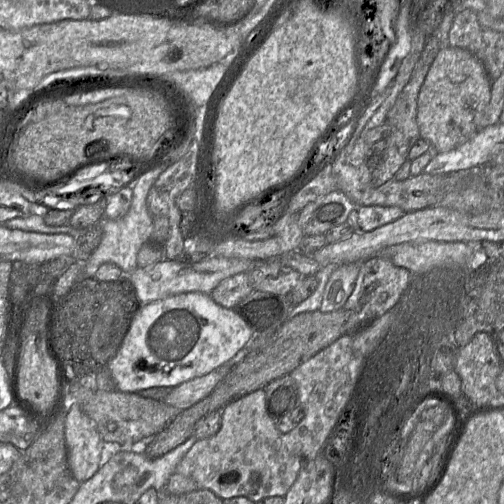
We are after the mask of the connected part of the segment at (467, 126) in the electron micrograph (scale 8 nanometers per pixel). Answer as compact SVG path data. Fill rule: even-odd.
M452 46L439 51L420 88L417 103L420 137L430 143L434 153L448 152L479 131L479 121L491 99L491 83L483 63L470 51Z

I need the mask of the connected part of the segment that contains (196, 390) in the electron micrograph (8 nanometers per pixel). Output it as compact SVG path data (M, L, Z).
M245 349L239 351L229 362L211 372L174 387L164 398L168 405L184 410L207 397L226 377L232 367L246 356Z

